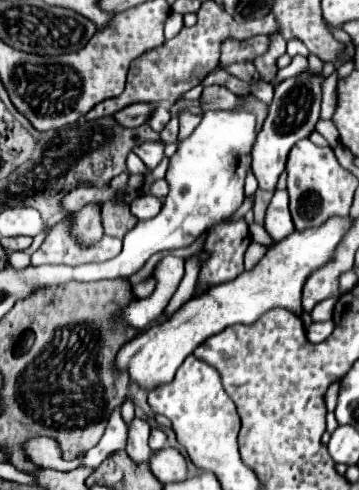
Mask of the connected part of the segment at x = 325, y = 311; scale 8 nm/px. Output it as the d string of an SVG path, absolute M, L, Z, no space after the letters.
M326 299L326 301L320 301L320 303L316 305L316 309L310 313L312 321L314 321L314 323L330 321L330 319L332 319L332 309L334 309L334 303L336 303L336 299Z

